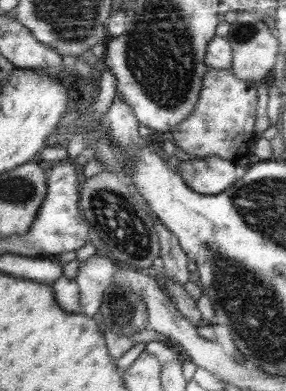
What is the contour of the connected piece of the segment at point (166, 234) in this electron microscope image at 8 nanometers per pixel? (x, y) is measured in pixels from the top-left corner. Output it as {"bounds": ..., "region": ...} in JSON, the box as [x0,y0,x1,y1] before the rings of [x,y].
{"bounds":[154,213,190,285],"region":[[[154,213],[156,218],[156,228],[160,232],[160,239],[162,242],[161,257],[164,261],[164,269],[166,277],[174,278],[176,282],[184,285],[190,280],[190,272],[188,270],[188,256],[184,253],[179,239],[174,235],[170,228],[159,219],[159,216]]]}

